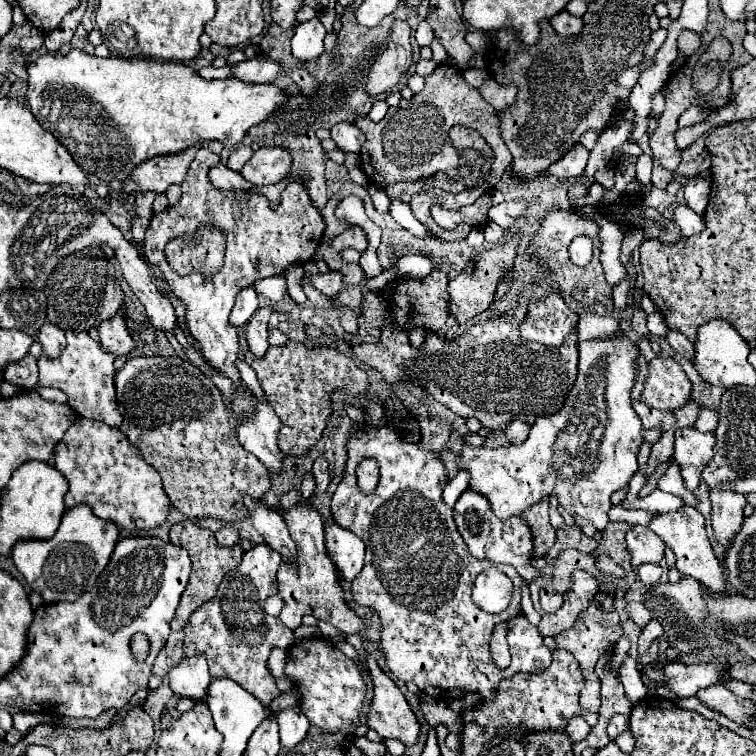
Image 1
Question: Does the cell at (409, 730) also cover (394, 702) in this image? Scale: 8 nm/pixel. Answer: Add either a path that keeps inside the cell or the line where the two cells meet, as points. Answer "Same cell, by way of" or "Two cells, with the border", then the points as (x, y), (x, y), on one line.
Same cell, by way of (406, 711)

